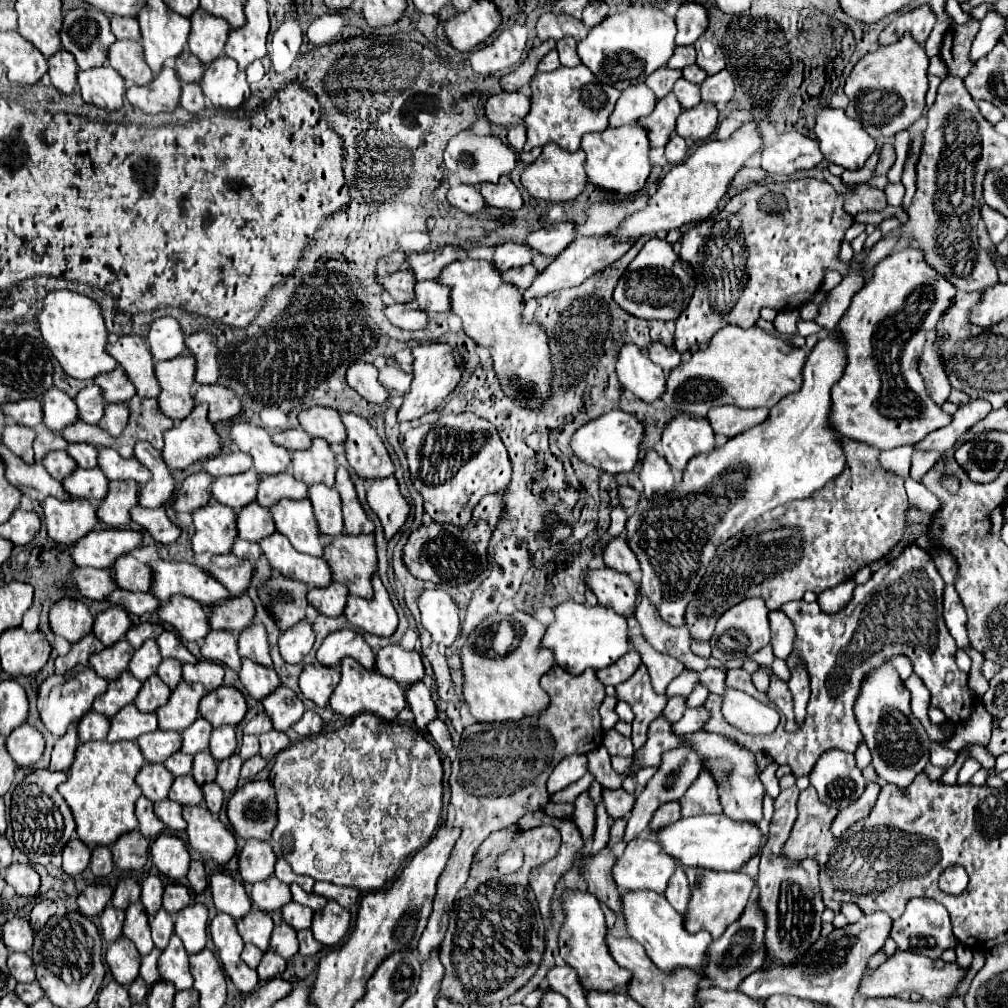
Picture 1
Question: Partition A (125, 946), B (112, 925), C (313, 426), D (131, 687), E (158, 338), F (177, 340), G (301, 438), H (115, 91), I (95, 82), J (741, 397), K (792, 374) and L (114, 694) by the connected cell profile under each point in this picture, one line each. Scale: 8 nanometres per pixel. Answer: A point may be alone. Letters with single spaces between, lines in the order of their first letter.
A
B
C
D L
E F
G
H I
J K

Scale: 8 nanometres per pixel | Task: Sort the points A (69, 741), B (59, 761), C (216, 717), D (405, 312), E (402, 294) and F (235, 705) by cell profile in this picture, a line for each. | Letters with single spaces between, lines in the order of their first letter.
A B
C F
D
E

